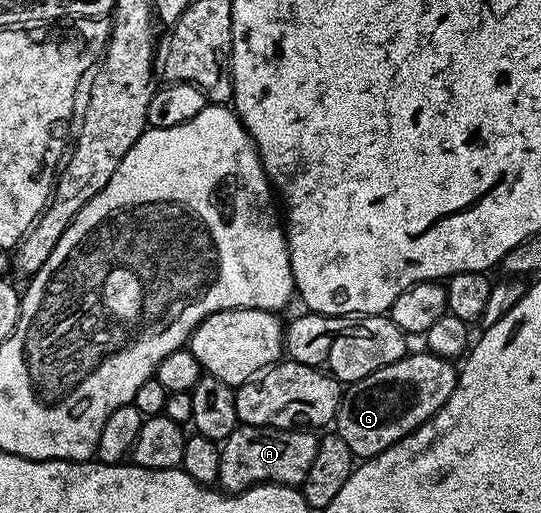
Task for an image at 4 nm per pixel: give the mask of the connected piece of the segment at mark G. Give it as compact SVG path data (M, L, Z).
M429 352L421 353L407 353L406 357L396 360L396 364L388 364L364 376L364 380L351 382L345 387L342 403L338 406L336 433L342 437L344 444L348 444L348 448L352 448L355 459L375 458L411 434L417 426L430 421L430 417L446 403L448 396L452 396L458 383L459 367L449 358L441 358Z

